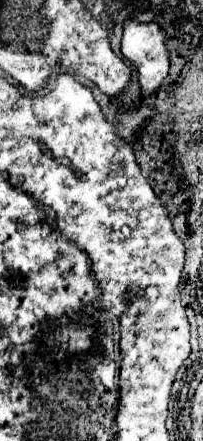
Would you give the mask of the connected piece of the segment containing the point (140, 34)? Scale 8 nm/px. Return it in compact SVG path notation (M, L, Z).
M129 20L123 30L121 52L137 68L141 96L151 96L169 72L169 54L163 30L157 24L139 24Z

